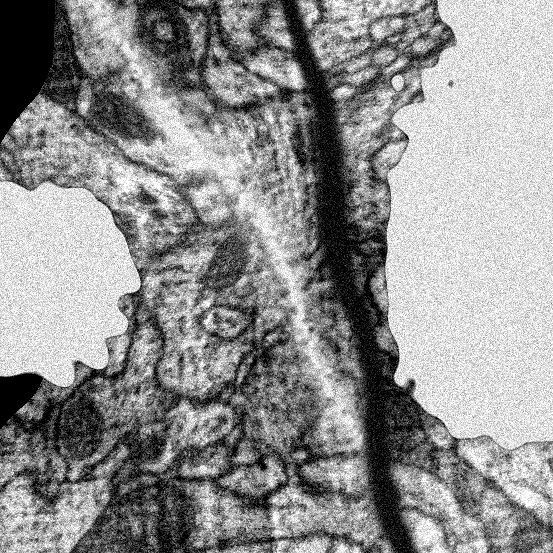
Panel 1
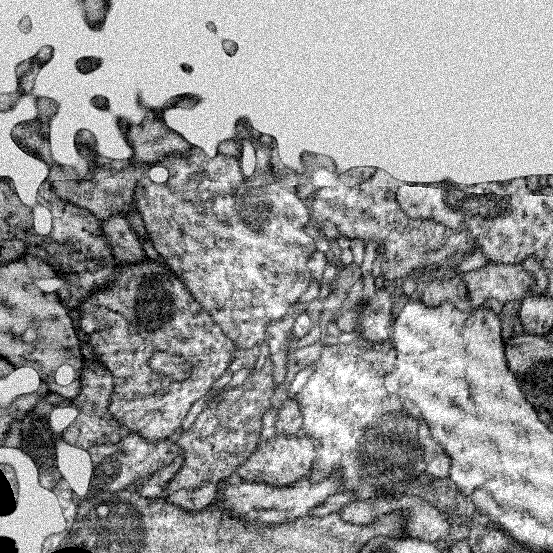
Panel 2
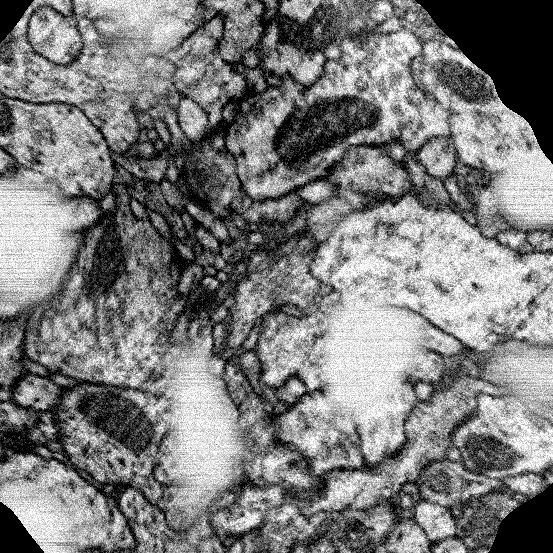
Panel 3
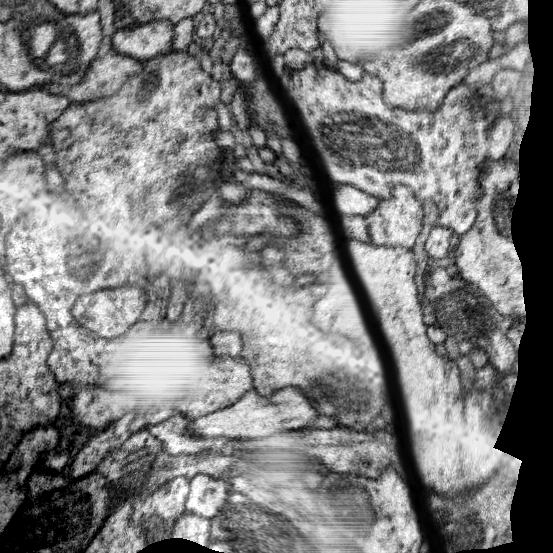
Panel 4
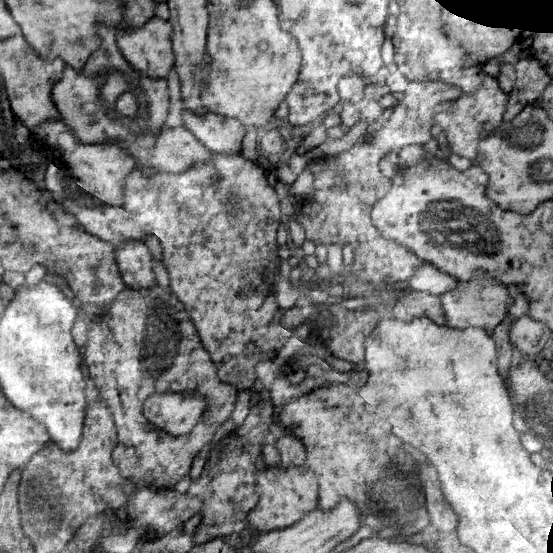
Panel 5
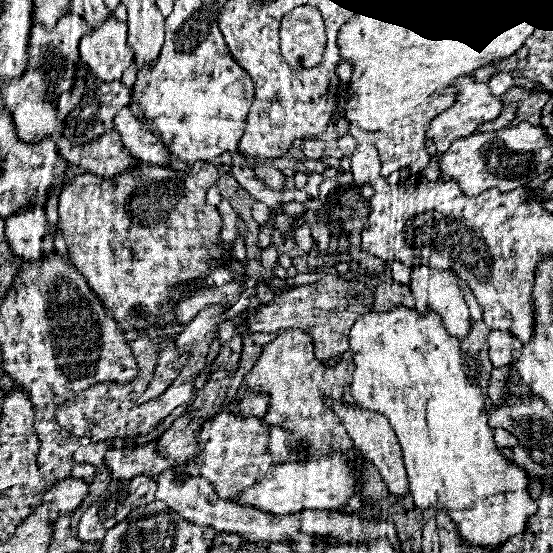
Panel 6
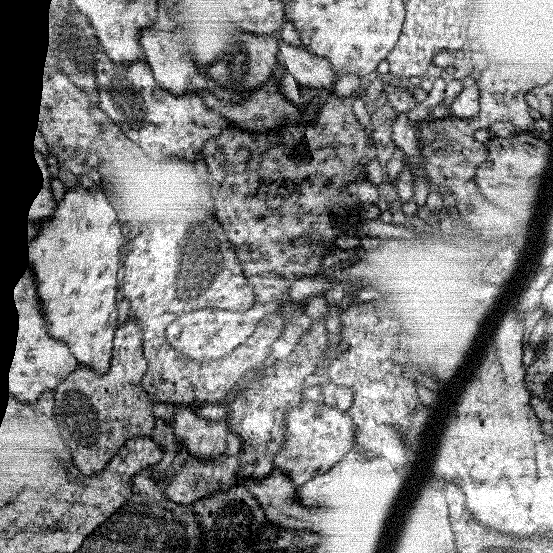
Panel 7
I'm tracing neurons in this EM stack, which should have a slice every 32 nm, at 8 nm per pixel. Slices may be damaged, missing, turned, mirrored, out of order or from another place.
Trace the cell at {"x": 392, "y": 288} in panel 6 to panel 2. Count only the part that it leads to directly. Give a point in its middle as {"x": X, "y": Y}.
{"x": 456, "y": 290}

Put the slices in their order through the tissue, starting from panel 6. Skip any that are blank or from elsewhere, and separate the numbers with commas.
6, 3, 7, 4, 5, 1, 2

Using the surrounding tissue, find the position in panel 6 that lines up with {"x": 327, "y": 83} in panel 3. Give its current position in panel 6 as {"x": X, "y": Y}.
{"x": 477, "y": 207}

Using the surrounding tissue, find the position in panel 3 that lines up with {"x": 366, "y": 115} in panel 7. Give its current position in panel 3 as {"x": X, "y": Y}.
{"x": 144, "y": 209}

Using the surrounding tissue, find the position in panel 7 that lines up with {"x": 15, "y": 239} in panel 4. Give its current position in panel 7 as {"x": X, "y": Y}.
{"x": 138, "y": 252}

